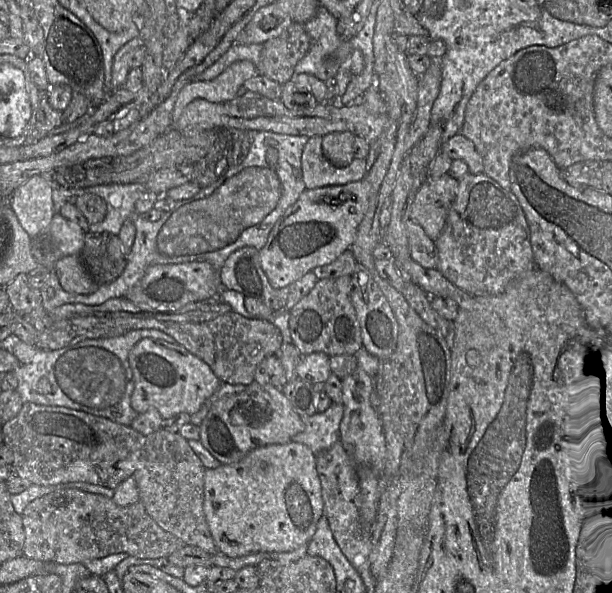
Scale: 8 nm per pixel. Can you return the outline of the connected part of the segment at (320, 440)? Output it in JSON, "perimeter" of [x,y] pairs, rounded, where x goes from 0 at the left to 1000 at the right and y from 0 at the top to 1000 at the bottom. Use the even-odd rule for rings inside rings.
{"perimeter":[[[542,680],[529,695],[490,702],[498,723],[475,739],[475,745],[500,750],[515,767],[554,742],[554,718],[560,683]]]}

